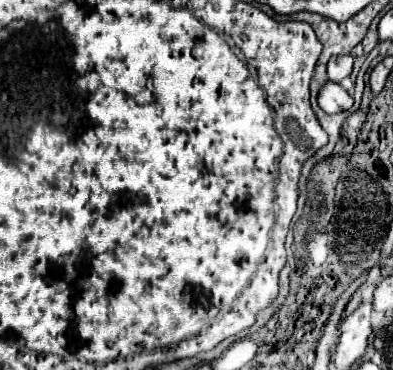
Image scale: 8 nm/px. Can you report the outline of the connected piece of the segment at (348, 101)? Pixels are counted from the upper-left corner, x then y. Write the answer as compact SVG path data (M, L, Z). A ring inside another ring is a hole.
M326 83L320 93L318 93L318 105L326 111L326 113L340 113L340 111L348 111L352 107L354 99L352 95L340 85L340 83Z

